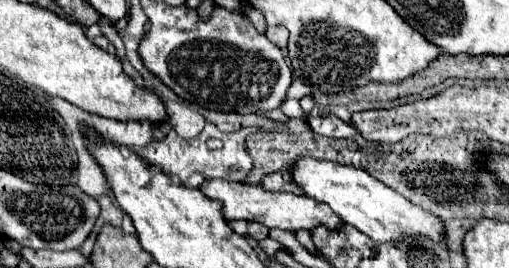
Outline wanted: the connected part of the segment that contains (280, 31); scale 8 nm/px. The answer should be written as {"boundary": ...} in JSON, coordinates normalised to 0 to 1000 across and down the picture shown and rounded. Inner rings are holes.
{"boundary":[[[527,97],[521,127],[550,183],[562,183],[568,119],[558,97]]]}

